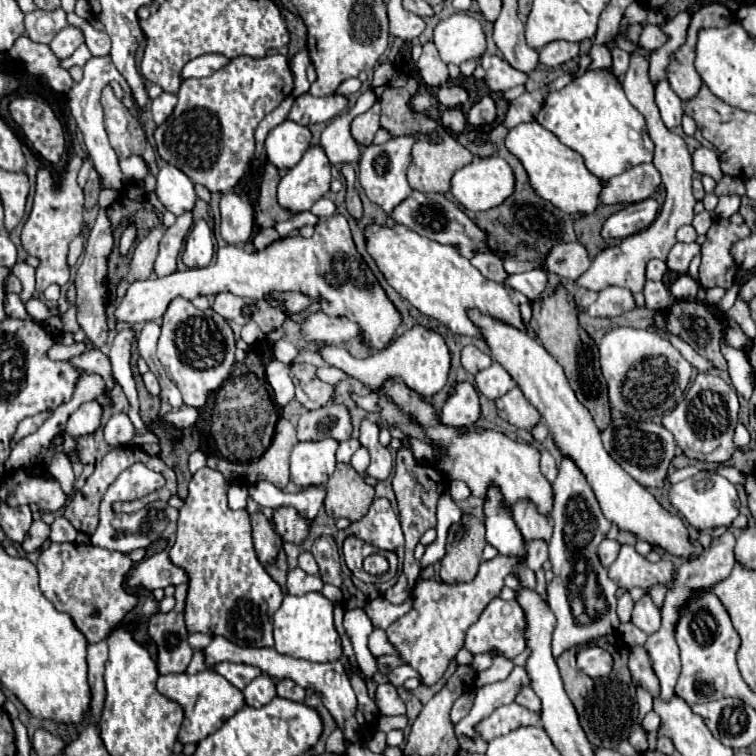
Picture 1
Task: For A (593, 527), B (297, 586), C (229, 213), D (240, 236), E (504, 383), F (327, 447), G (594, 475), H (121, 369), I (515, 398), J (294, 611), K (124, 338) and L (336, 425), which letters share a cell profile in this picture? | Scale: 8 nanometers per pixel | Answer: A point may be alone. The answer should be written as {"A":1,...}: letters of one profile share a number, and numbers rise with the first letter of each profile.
{"A":1,"B":2,"C":3,"D":3,"E":4,"F":5,"G":6,"H":7,"I":8,"J":9,"K":7,"L":10}

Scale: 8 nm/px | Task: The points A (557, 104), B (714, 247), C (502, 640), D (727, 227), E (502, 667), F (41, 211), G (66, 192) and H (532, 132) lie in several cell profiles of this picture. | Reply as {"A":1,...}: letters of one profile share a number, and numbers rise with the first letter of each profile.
{"A":1,"B":2,"C":3,"D":2,"E":4,"F":5,"G":5,"H":6}

